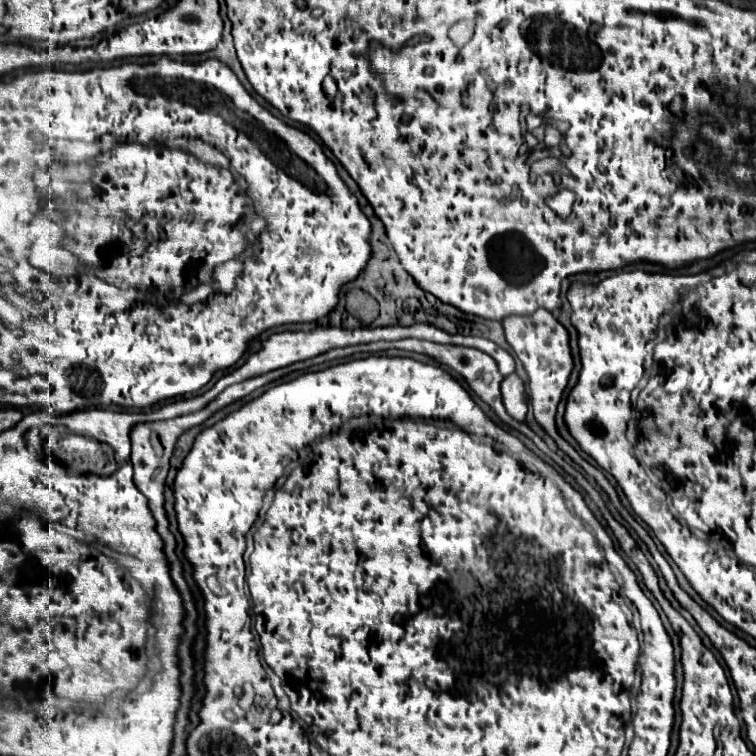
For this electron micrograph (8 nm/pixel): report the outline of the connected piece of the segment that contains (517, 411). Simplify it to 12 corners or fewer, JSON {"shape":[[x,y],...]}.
{"shape":[[517,374],[503,380],[503,404],[523,422],[527,414],[525,384]]}

